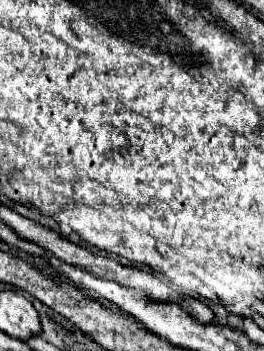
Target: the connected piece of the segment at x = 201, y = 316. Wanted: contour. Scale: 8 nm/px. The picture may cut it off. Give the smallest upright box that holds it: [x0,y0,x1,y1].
[191,301,213,323]

